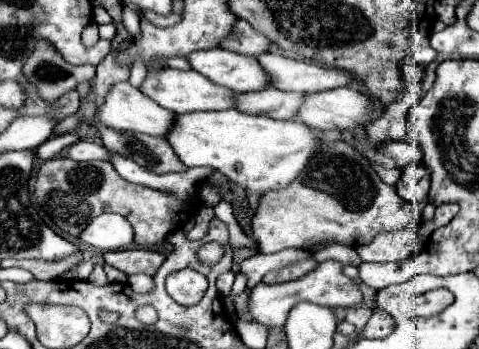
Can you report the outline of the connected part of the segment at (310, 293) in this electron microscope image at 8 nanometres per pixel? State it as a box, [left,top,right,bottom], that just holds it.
[247,261,363,327]

